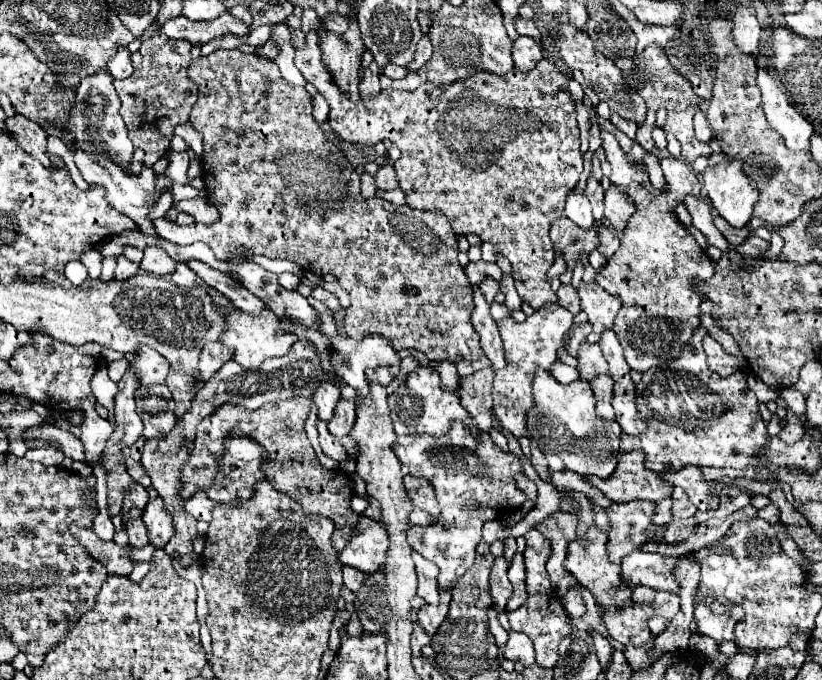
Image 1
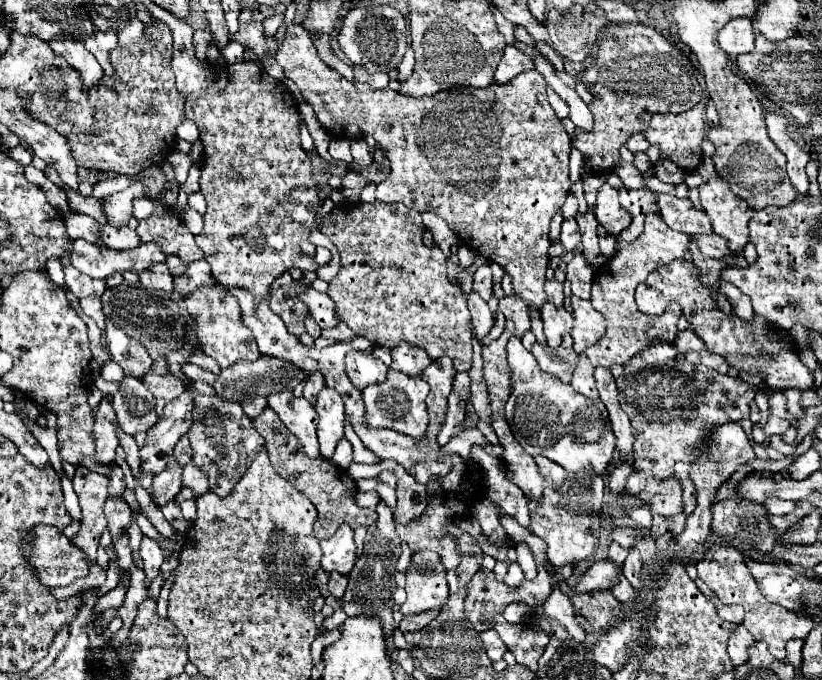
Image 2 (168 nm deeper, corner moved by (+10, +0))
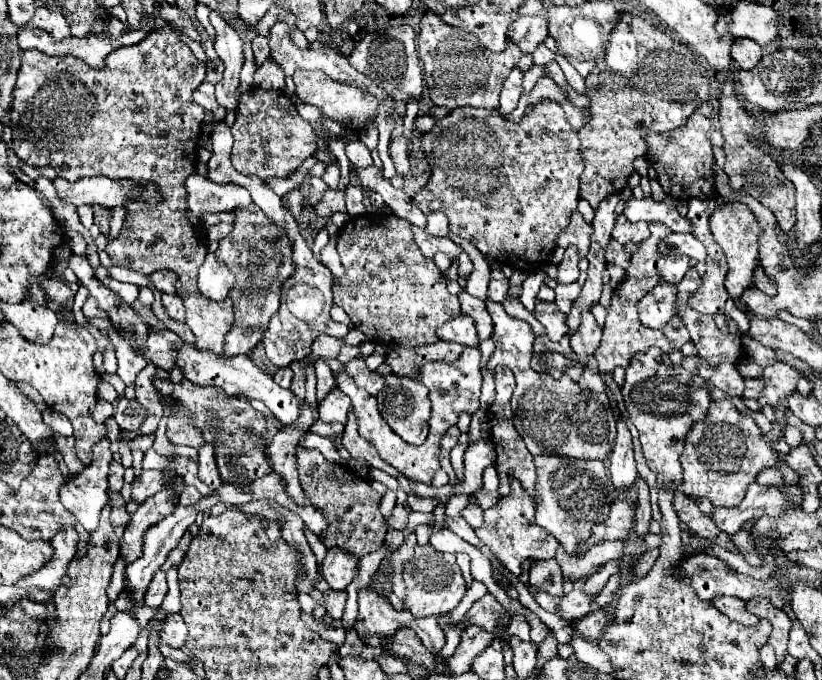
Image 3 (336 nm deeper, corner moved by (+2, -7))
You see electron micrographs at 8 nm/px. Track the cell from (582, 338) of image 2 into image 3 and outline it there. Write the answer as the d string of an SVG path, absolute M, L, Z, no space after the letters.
M585 310L581 314L579 328L571 334L571 348L579 356L579 360L585 364L587 358L595 354L599 344L601 344L601 326L595 322L593 314Z

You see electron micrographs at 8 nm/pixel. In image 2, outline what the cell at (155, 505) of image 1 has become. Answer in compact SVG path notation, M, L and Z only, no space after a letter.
M143 537L141 543L141 559L143 559L143 571L145 571L145 587L151 587L153 579L159 575L159 567L165 561L159 545L151 541L149 537Z

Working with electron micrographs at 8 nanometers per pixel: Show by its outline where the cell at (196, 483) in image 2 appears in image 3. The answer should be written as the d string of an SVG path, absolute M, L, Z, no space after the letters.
M203 444L199 448L199 478L211 490L217 490L221 486L221 478L219 478L219 472L217 472L217 464L215 464L211 444Z

